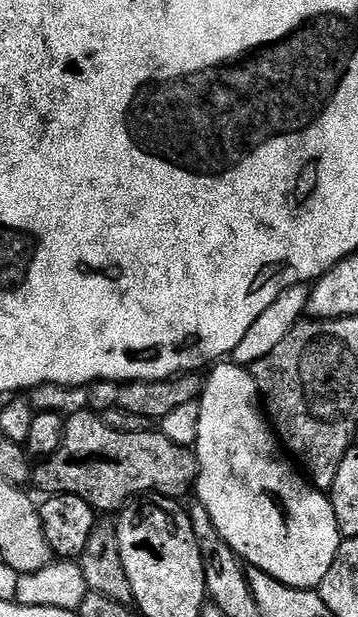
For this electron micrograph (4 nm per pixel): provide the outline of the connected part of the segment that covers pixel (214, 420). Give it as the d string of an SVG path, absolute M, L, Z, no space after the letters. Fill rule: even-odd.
M220 362L210 372L211 377L206 377L197 401L200 420L193 447L197 465L193 488L196 493L199 491L198 503L209 510L213 526L217 526L221 538L225 538L240 560L294 588L318 589L325 574L329 574L329 566L333 566L341 543L331 497L319 491L281 451L281 445L257 403L255 378L250 371L242 364Z

